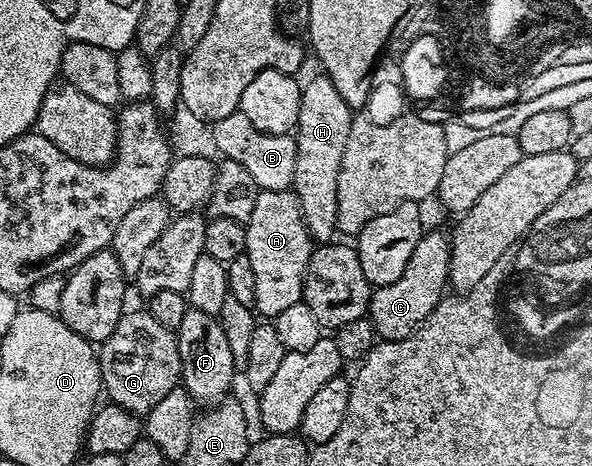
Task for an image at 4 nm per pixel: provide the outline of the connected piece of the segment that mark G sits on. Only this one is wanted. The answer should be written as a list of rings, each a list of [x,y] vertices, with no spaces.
[[[148,311],[122,313],[115,331],[100,346],[99,360],[104,396],[112,404],[138,415],[149,413],[181,381],[177,334]]]

